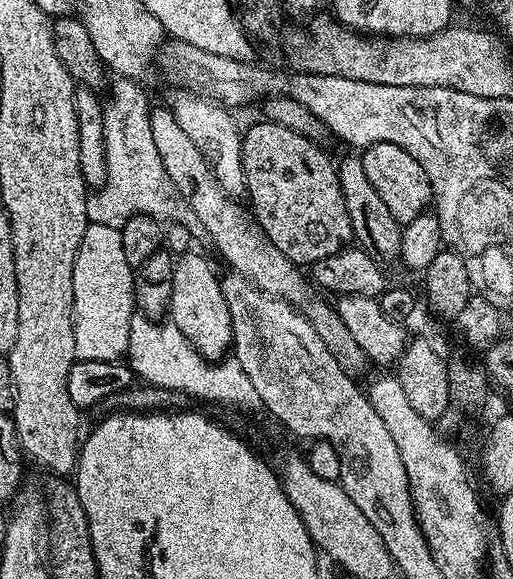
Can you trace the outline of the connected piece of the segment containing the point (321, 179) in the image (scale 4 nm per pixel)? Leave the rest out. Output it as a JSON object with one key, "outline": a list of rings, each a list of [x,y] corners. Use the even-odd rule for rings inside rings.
{"outline":[[[266,119],[260,122],[261,123],[251,126],[248,130],[245,129],[242,134],[242,165],[243,170],[246,173],[246,192],[251,201],[252,206],[250,205],[250,208],[252,216],[255,217],[262,230],[265,231],[266,237],[283,255],[285,255],[286,258],[289,258],[290,261],[300,267],[310,266],[310,264],[316,262],[317,259],[328,258],[329,255],[335,255],[339,253],[340,250],[348,248],[354,240],[352,235],[352,223],[349,218],[349,211],[347,211],[345,206],[344,196],[341,193],[338,168],[336,167],[334,160],[332,159],[331,161],[328,155],[317,146],[319,144],[317,144],[312,138],[302,136],[291,128],[287,128],[284,125],[275,122],[270,122]]]}

